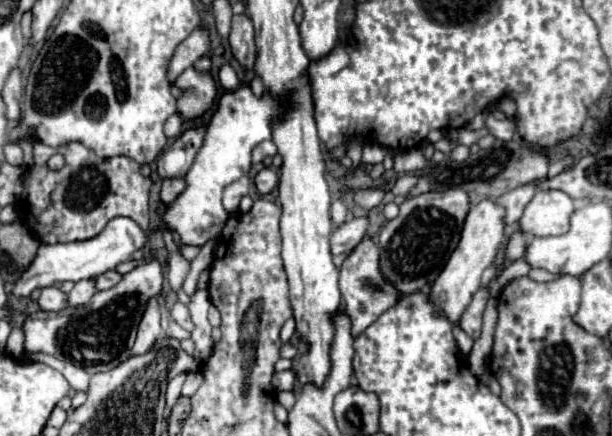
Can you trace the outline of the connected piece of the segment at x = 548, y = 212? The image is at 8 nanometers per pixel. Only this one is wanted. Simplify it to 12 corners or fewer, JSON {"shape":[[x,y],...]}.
{"shape":[[537,190],[519,226],[527,236],[569,230],[573,200]]}

